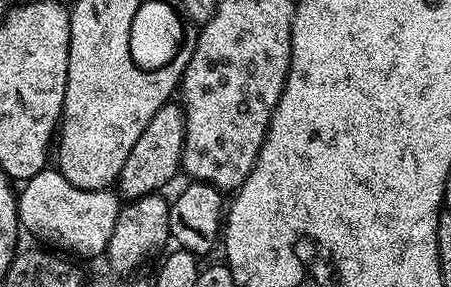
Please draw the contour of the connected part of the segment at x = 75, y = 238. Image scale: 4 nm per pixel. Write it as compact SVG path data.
M46 167L22 184L18 192L17 217L20 228L43 240L40 242L44 244L52 242L56 250L72 256L97 257L108 250L120 206L120 196L114 190L77 188L60 170Z

